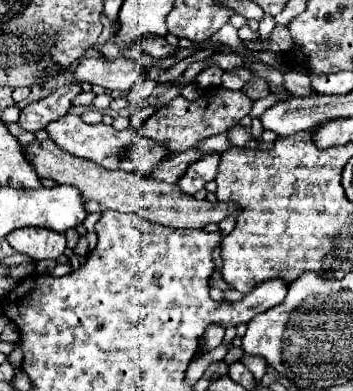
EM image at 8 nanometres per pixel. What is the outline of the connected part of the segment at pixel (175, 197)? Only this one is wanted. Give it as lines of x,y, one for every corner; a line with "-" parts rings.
52,140
46,142
34,142
24,152
30,164
34,166
36,174
40,178
50,178
56,184
68,184
80,190
84,200
96,200
102,210
116,210
116,212
132,212
140,218
166,226
166,228
204,228
206,224
218,224
226,216
238,216
240,210
232,202
208,202
208,200
196,200
194,196
182,194
176,184
152,180
152,178
140,178
130,172
114,172
100,168
98,164
76,158
68,152
62,152

